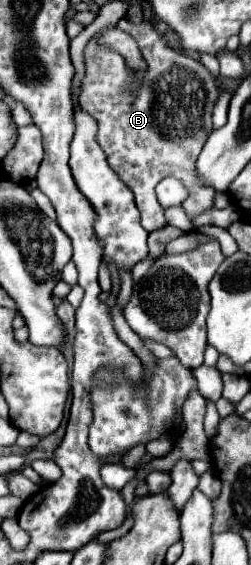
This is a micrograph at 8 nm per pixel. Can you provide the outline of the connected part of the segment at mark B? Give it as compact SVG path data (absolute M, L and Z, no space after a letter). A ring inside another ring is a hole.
M121 18L115 28L125 30L131 38L135 38L147 62L143 86L137 90L137 94L129 92L127 86L133 74L129 74L131 70L127 70L123 56L115 50L99 46L97 42L89 42L85 46L87 70L81 84L79 104L99 122L97 142L107 154L107 162L113 172L135 194L143 228L153 232L165 224L163 208L155 196L155 186L167 176L181 180L189 190L189 198L183 204L189 218L215 208L215 192L199 184L195 178L195 160L213 130L211 110L219 98L219 82L199 60L181 50L169 48L165 38L153 28L151 22L143 20L139 26L135 26Z

